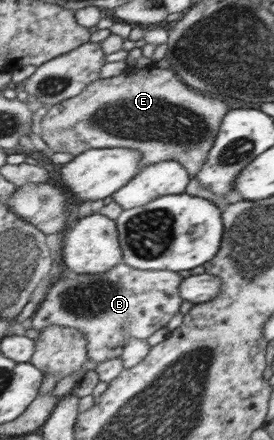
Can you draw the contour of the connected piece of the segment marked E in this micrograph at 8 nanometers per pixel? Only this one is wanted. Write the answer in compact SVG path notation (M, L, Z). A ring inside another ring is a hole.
M127 66L121 74L92 82L79 96L70 98L48 108L48 112L39 120L38 133L49 146L50 152L69 152L75 156L86 150L104 148L128 148L142 154L140 170L161 161L174 160L184 166L189 175L193 175L205 162L207 151L213 144L221 119L227 112L227 106L219 100L205 98L195 89L189 90L179 82L179 76L169 68L154 66L149 70L137 70Z

